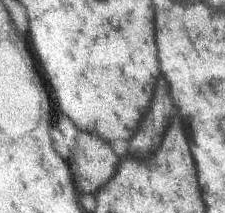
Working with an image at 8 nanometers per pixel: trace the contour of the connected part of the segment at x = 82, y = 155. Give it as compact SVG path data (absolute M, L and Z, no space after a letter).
M82 132L78 140L80 152L76 156L76 164L78 176L82 180L82 192L98 194L118 174L120 156L106 140L98 136Z

